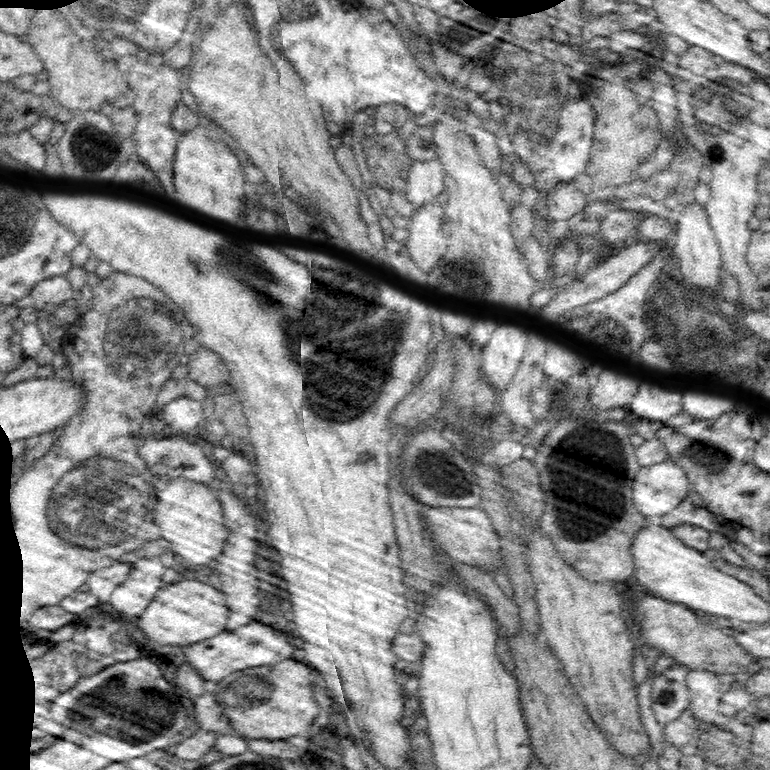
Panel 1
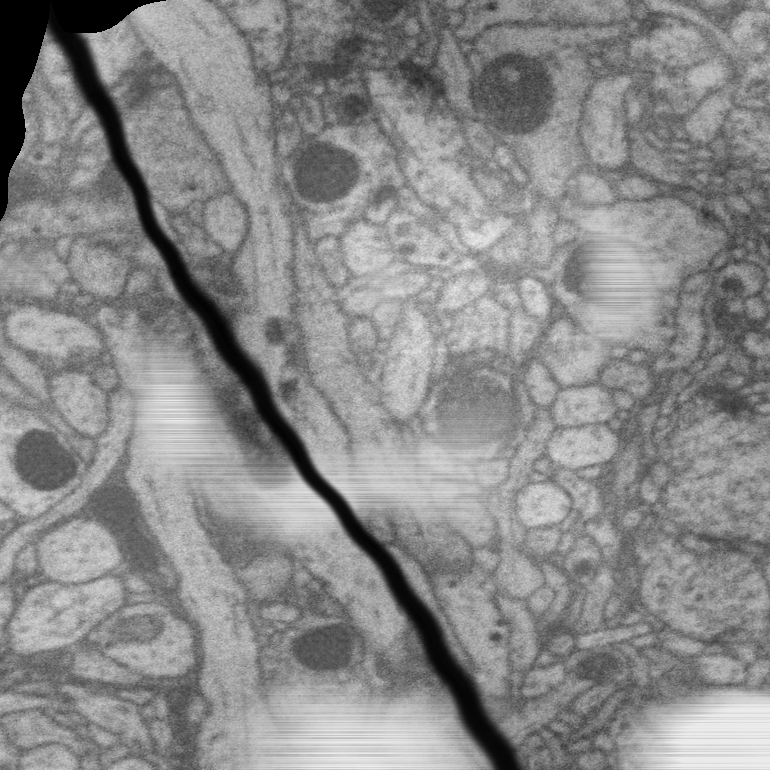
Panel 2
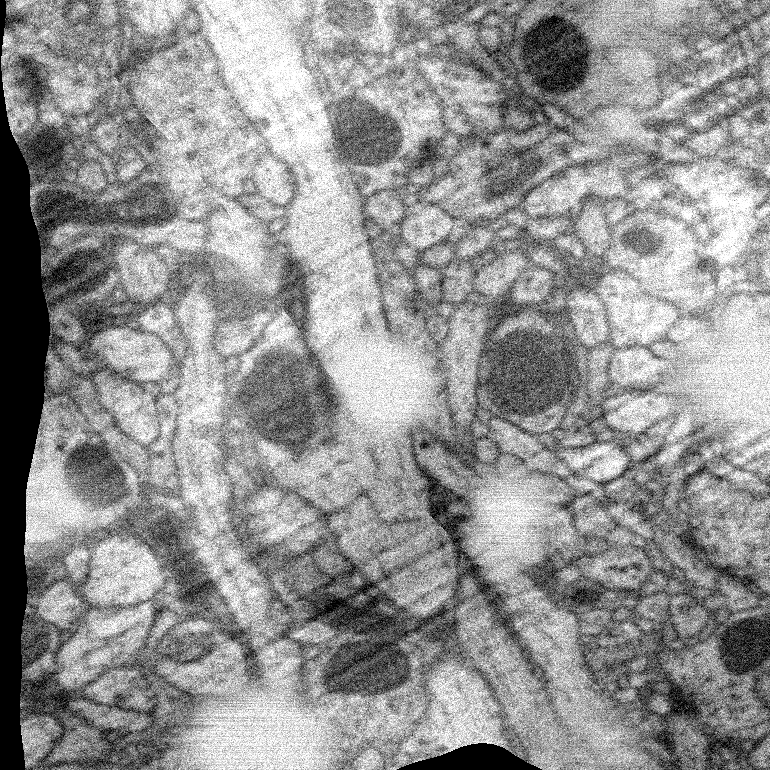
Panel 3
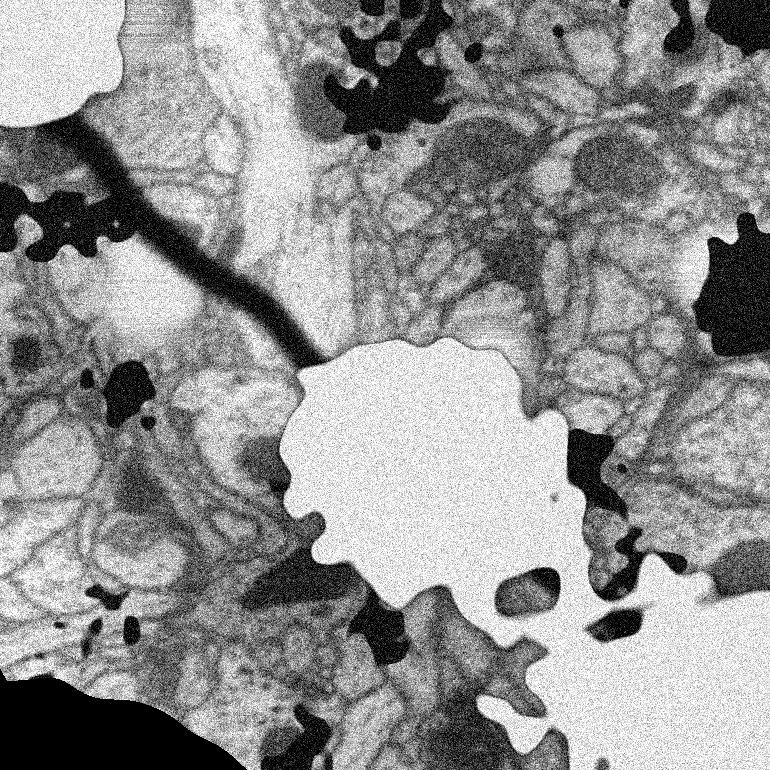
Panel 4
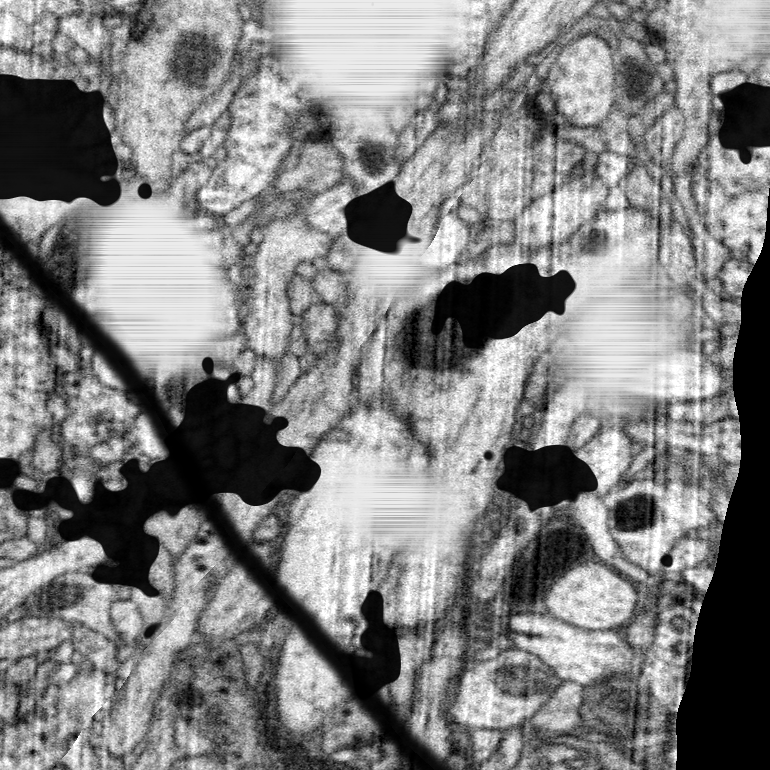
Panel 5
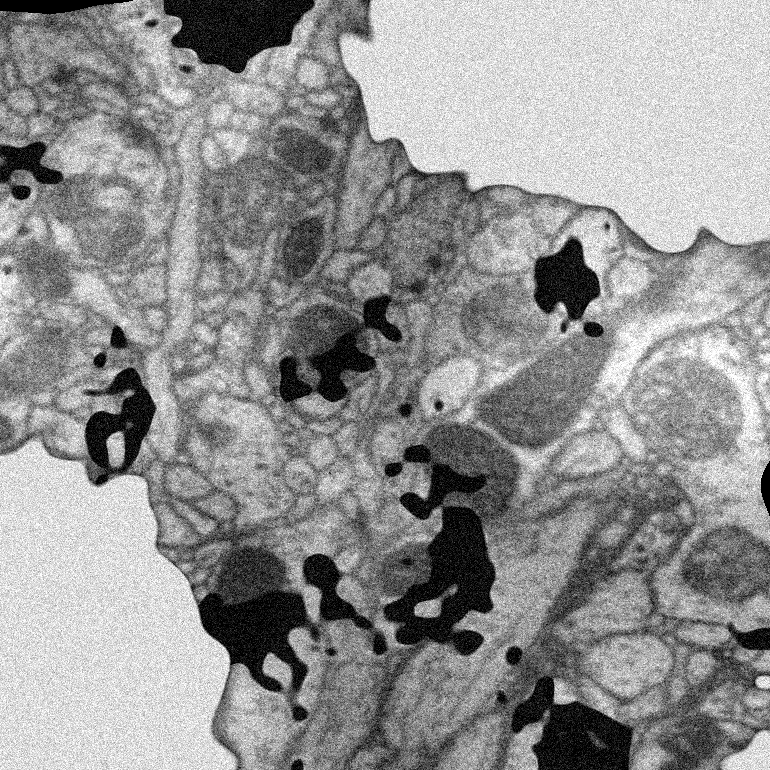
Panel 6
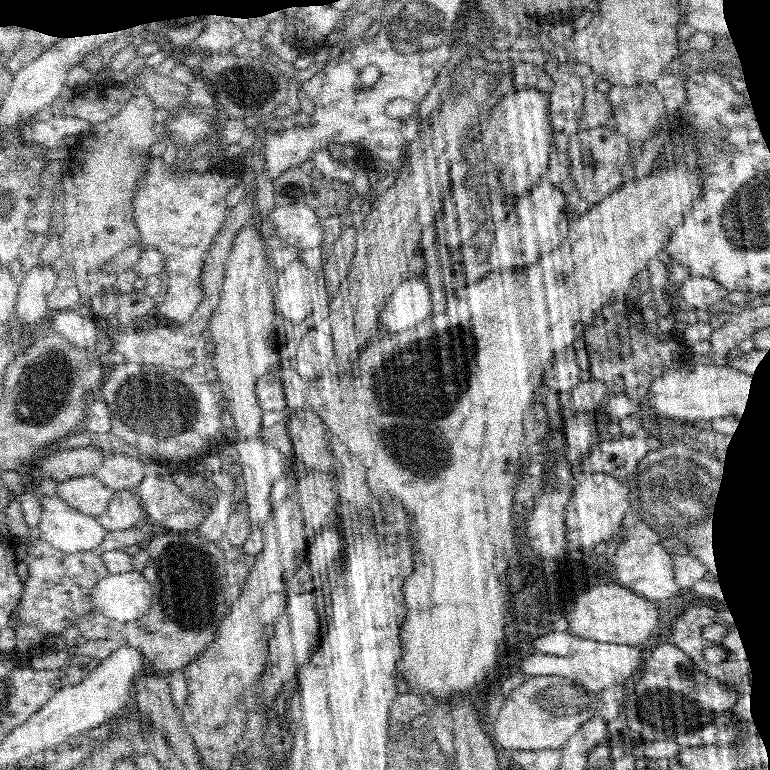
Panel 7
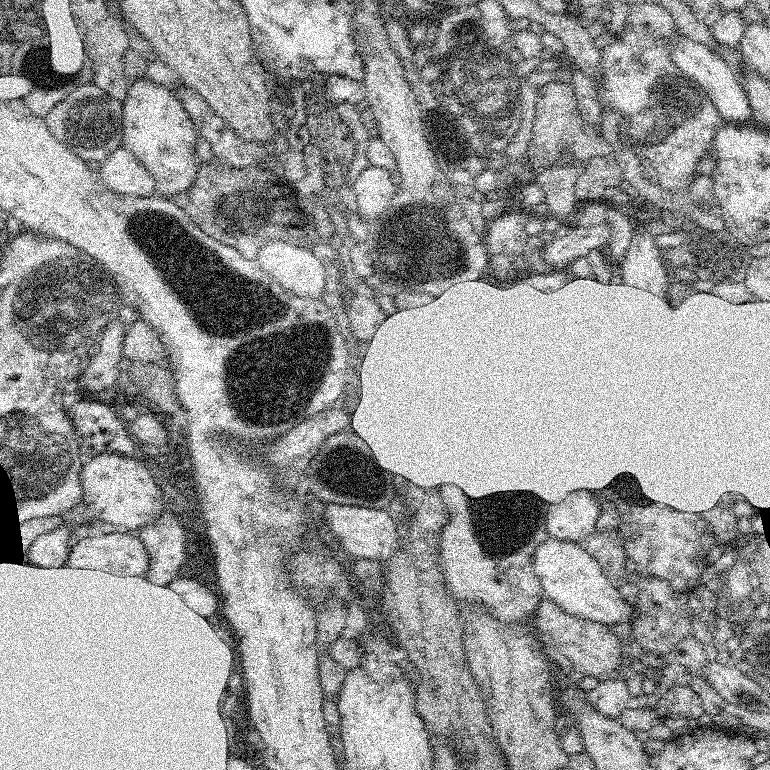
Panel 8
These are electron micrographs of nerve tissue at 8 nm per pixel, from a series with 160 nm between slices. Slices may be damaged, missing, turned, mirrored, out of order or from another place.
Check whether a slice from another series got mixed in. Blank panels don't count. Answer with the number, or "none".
none

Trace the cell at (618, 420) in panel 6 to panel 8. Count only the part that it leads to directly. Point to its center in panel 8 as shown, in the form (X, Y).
(101, 376)

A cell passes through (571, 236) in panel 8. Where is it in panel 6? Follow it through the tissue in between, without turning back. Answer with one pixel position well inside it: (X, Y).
(47, 276)

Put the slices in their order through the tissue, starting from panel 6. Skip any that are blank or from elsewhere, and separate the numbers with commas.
6, 8, 1, 7, 5, 2, 3, 4

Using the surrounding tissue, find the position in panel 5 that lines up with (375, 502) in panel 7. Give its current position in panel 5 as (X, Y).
(360, 452)

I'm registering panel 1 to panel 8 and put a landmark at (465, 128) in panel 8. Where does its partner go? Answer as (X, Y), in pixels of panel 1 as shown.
(521, 150)

